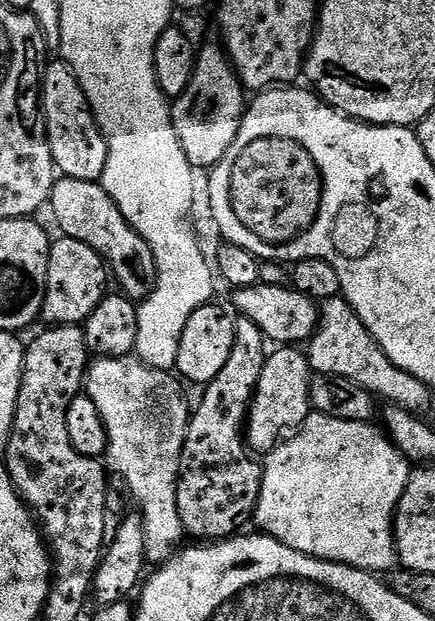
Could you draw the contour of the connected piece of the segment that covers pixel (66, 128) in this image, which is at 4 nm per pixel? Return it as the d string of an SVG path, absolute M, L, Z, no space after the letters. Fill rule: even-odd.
M48 62L41 76L41 106L55 170L62 178L99 183L106 175L107 142L69 64Z

